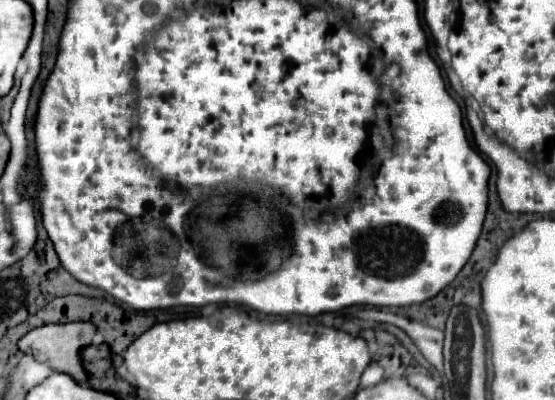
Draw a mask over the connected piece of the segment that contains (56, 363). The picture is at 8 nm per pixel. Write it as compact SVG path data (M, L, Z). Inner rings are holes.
M72 322L72 324L40 326L40 328L34 328L32 332L28 332L26 336L22 336L22 340L18 342L18 348L24 354L44 358L50 368L54 368L56 372L64 372L64 374L72 376L78 384L80 382L86 384L86 374L84 374L82 364L80 364L80 350L92 342L94 332L96 332L96 328L90 322Z

